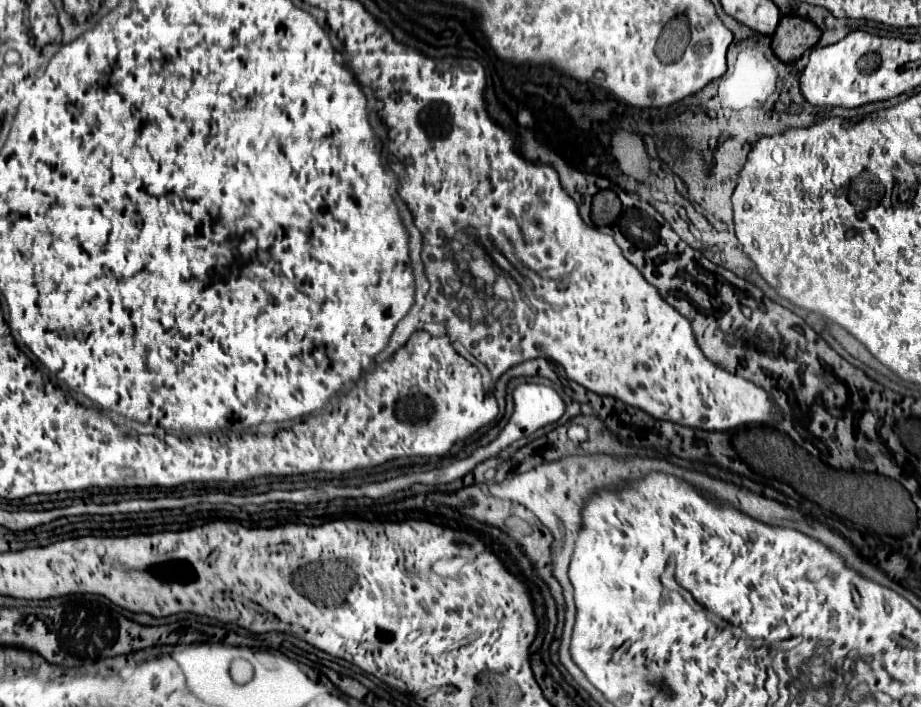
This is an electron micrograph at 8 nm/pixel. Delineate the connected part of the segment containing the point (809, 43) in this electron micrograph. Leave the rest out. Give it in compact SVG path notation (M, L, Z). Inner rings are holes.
M784 15L772 35L772 51L784 63L802 57L804 51L814 47L820 39L820 29L804 17Z

